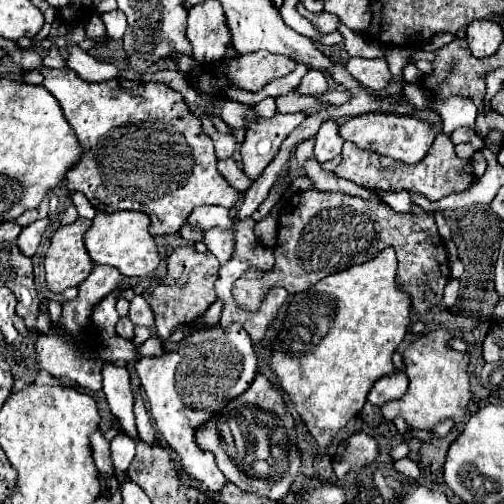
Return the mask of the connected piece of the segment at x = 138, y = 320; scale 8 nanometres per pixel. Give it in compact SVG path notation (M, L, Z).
M136 295L132 301L130 301L130 311L128 311L128 317L134 325L146 325L146 327L152 327L152 309L148 307L148 303Z

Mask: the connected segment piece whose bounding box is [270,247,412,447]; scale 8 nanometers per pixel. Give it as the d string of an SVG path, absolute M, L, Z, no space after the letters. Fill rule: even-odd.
M386 247L378 257L328 275L308 291L290 295L272 323L276 339L270 347L270 371L278 379L280 389L292 399L298 417L320 447L328 447L332 437L360 413L370 387L394 371L392 353L408 333L412 313L410 297L396 285L396 267L396 253Z

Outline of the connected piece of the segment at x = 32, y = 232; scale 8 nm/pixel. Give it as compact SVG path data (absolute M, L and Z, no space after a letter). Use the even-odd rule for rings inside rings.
M48 217L40 219L40 221L36 221L36 223L28 225L28 227L22 227L22 233L18 235L16 243L18 243L18 247L20 247L20 251L24 255L28 255L28 257L34 255L36 247L40 245L40 239L42 239L42 233L44 233L46 225L48 225Z

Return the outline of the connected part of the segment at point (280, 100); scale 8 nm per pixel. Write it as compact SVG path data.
M288 93L288 95L278 95L276 97L276 113L296 113L296 111L308 111L316 113L322 107L316 103L316 97L296 97L296 93Z

